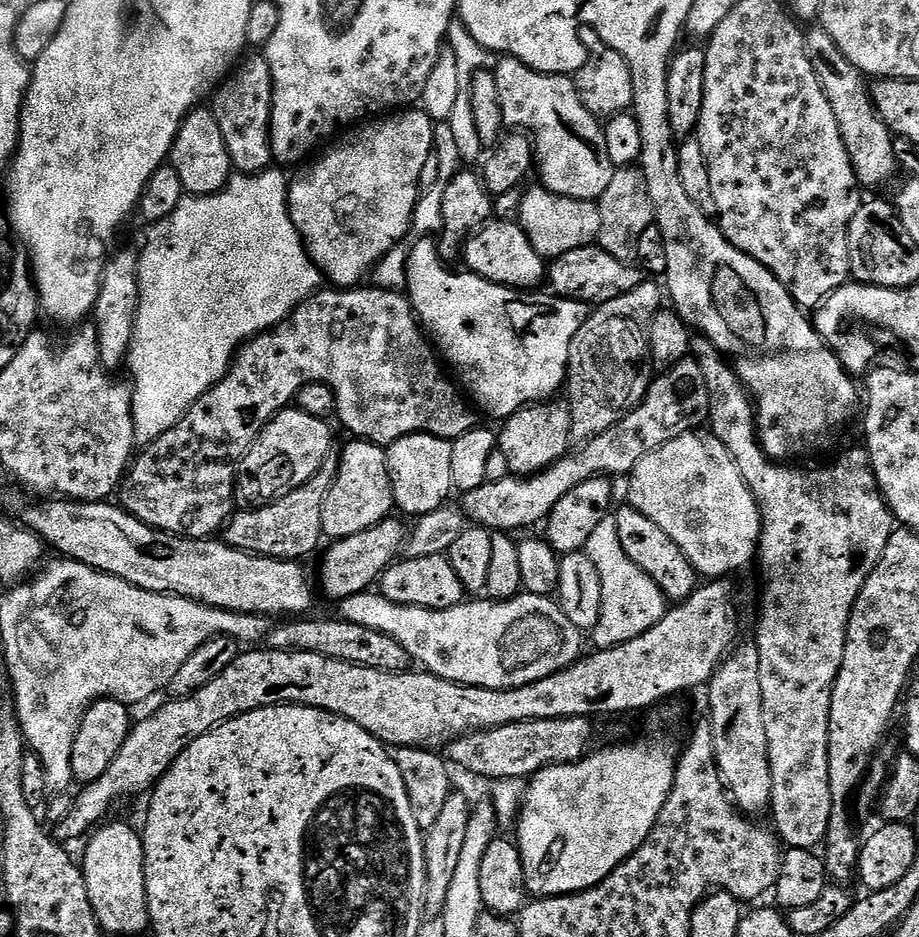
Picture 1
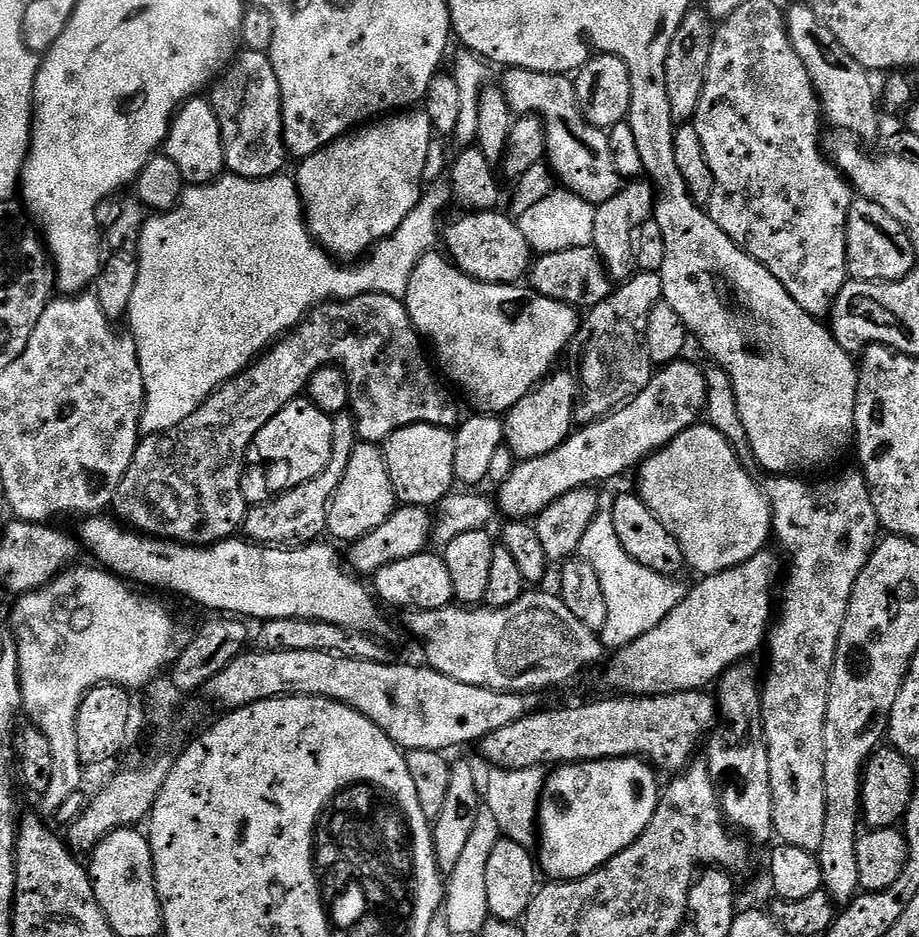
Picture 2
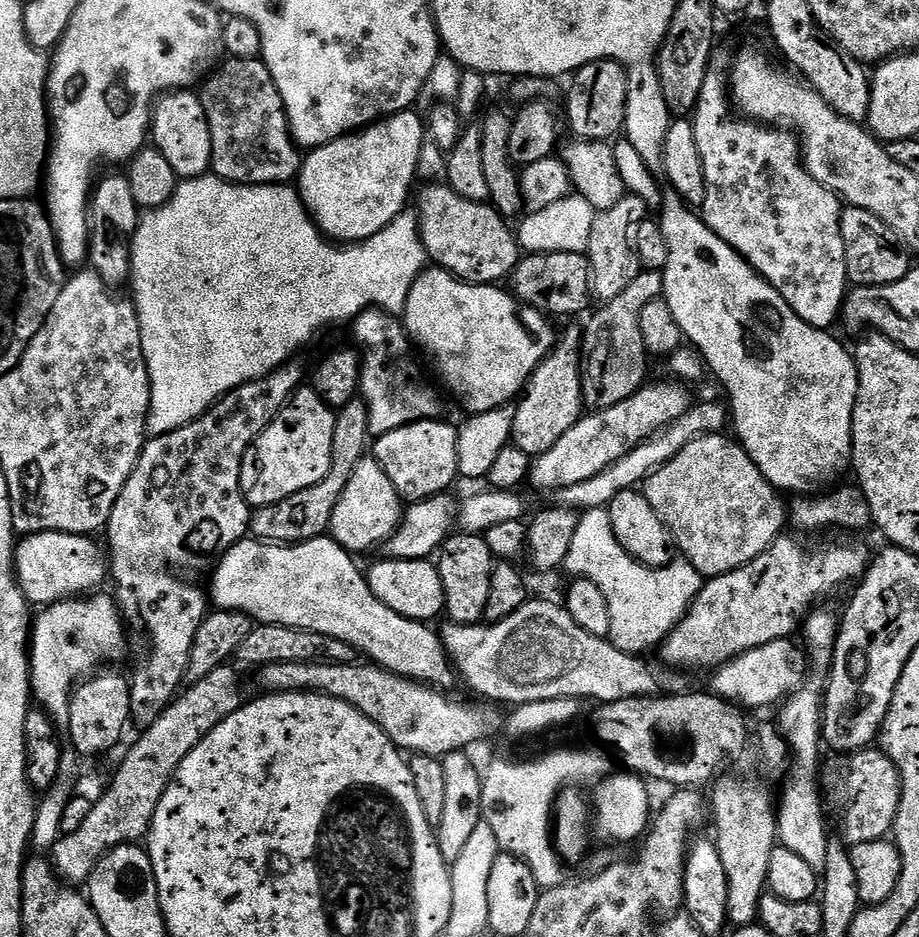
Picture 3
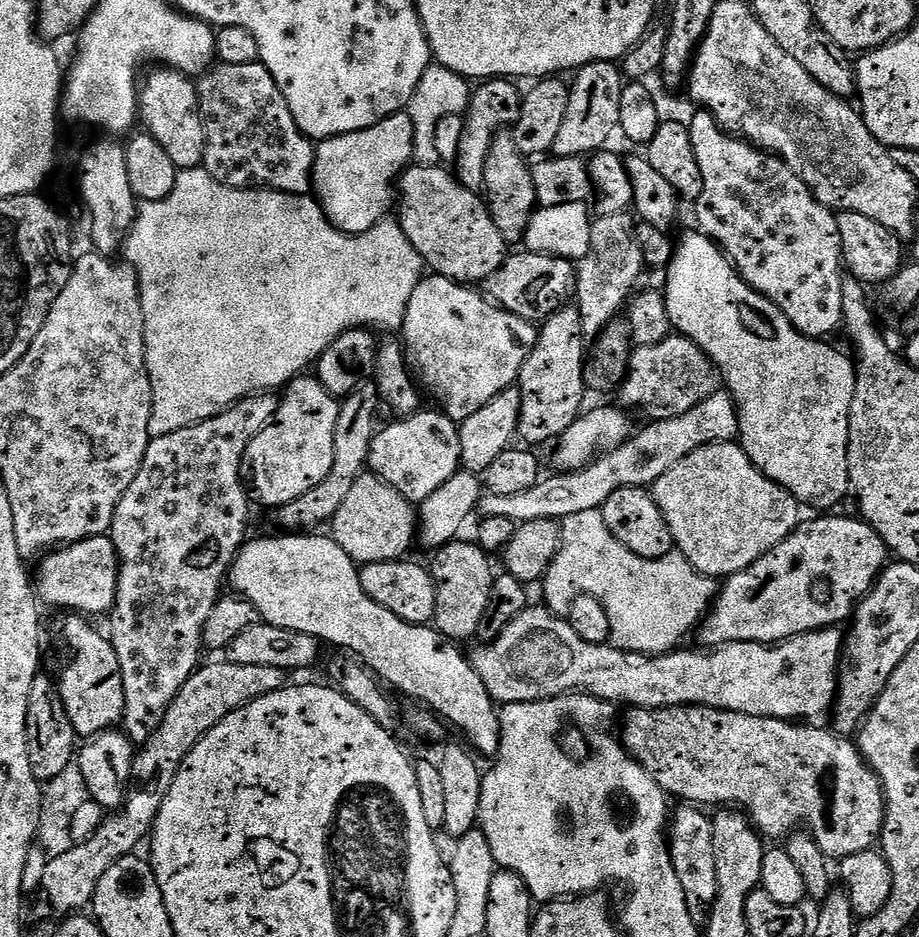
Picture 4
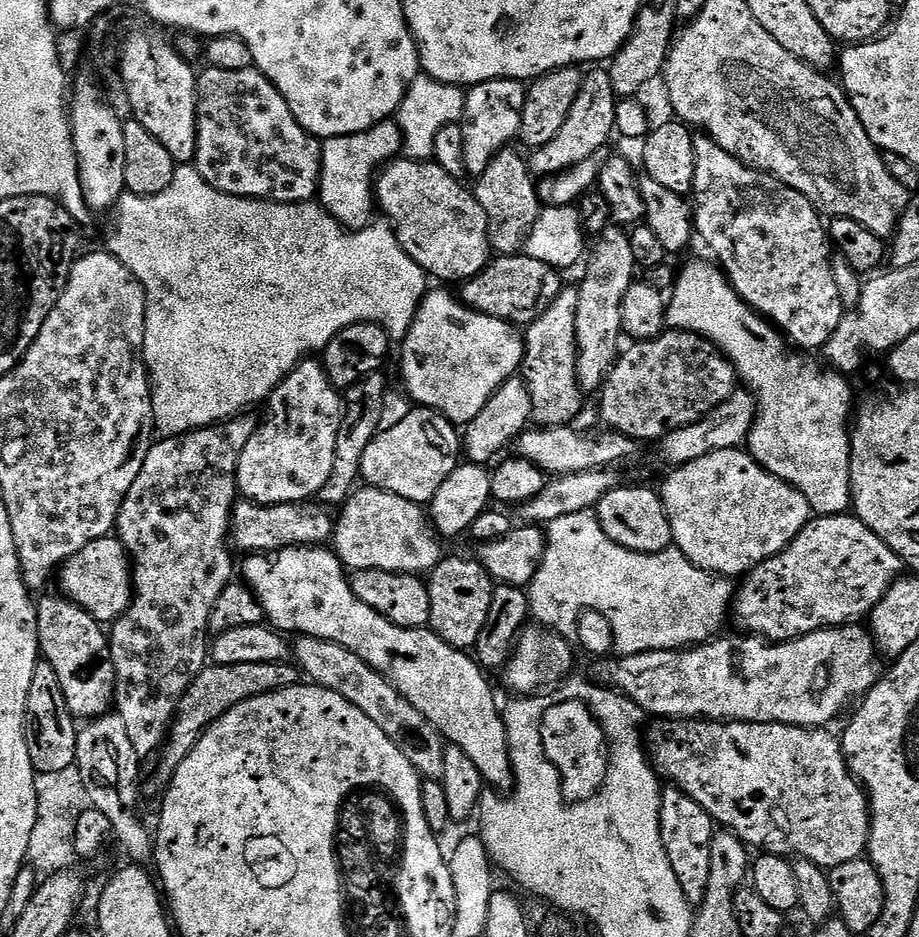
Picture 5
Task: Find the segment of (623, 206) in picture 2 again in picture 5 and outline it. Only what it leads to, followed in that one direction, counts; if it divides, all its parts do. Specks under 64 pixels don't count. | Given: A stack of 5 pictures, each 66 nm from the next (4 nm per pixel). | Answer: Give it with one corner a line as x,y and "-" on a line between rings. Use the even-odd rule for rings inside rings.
609,226
595,237
596,245
591,245
587,257
588,269
584,272
584,281
578,284
578,314
576,315
576,377
581,393
599,393
603,383
616,363
621,351
622,298
626,290
637,279
638,265
634,258
634,246
631,235
623,227

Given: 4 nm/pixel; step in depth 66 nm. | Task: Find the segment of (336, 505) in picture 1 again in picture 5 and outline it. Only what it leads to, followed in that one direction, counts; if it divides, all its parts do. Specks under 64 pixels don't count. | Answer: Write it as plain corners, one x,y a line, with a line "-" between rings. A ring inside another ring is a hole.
364,486
348,497
339,512
334,522
334,551
345,569
390,570
420,576
432,573
440,565
441,541
421,505
398,498
398,494

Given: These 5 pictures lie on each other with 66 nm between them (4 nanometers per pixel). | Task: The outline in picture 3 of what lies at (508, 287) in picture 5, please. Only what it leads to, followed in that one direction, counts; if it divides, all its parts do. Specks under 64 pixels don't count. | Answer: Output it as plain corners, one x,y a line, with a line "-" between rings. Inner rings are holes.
537,252
525,255
510,277
510,288
521,304
529,304
549,317
576,316
592,296
592,275
588,269
587,255
582,252

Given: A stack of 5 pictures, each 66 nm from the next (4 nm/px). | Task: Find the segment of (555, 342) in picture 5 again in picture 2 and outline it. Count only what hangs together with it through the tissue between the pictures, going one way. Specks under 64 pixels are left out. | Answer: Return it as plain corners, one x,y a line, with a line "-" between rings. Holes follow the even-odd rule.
553,371
528,396
507,413
504,420
504,442
517,461
534,460
558,450
574,431
578,380
568,372

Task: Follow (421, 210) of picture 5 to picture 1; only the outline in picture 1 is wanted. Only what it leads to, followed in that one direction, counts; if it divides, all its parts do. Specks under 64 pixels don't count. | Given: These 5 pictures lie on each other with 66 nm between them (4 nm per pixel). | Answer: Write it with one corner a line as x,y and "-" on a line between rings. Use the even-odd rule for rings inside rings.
493,219
484,225
479,232
468,237
463,249
462,260
465,260
467,271
489,280
491,284
503,284
506,288
532,290
536,283
546,276
545,257
538,255
534,246
528,241
519,223
508,220

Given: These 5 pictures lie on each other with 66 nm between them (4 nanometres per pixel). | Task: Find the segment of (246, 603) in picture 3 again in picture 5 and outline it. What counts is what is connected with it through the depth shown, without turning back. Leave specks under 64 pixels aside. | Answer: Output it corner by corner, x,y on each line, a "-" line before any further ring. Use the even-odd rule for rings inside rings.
297,546
284,548
275,554
252,554
244,564
243,583
262,602
267,623
276,631
285,634
313,636
316,640
329,640
338,646
346,646
362,662
366,662
378,674
386,677
393,686
420,711
451,747
460,748
478,766
485,785
508,794
513,791
512,759
508,749
508,735
501,705
496,705
496,696
488,685
485,671
467,651
450,646
438,634
428,628
403,628
394,626
378,610
370,610
358,594
354,594
349,573
335,551
324,546

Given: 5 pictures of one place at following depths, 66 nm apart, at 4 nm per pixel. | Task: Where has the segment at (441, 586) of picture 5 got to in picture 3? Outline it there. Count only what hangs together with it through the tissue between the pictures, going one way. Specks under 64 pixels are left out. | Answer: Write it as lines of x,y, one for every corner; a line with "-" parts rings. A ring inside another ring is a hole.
452,534
440,546
438,567
444,591
446,616
454,624
479,624
484,620
486,598
490,598
490,578
494,557
480,534

